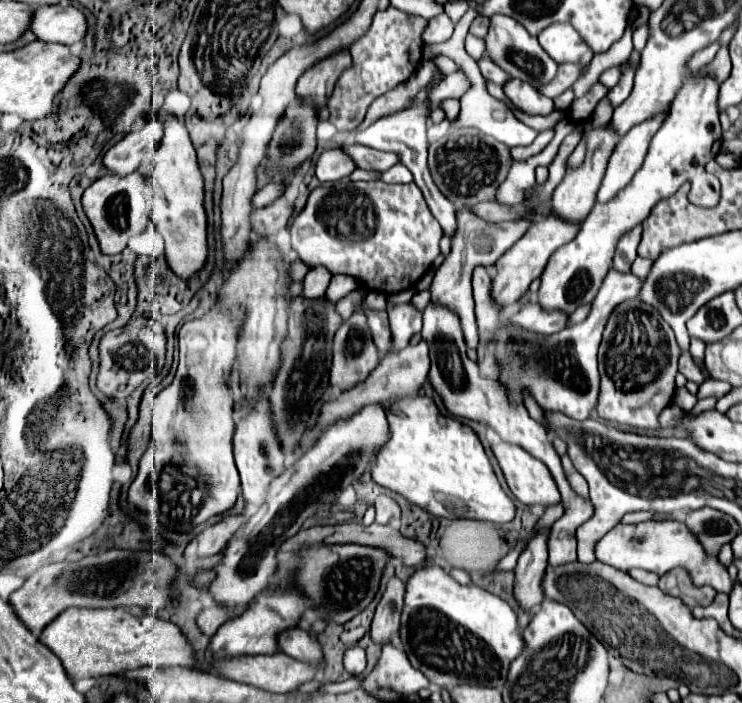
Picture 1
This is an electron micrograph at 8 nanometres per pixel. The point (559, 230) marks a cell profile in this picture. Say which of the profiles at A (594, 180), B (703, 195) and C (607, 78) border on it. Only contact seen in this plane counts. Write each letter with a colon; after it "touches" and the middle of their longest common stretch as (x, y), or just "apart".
A: touches (565, 219)
B: touches (557, 250)
C: apart

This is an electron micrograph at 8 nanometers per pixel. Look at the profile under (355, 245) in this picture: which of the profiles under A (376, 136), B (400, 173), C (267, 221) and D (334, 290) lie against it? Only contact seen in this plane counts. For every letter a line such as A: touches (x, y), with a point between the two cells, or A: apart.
A: touches (427, 206)
B: touches (395, 183)
C: touches (290, 236)
D: touches (350, 276)

